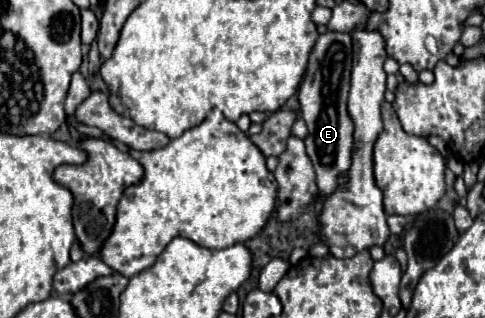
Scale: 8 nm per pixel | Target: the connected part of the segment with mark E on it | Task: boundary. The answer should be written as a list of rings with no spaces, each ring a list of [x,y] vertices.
[[[326,32],[318,38],[304,82],[300,86],[300,112],[308,126],[306,152],[316,168],[318,188],[324,196],[336,188],[336,176],[348,168],[348,148],[352,148],[352,124],[348,124],[348,84],[352,70],[352,36],[346,32]]]

